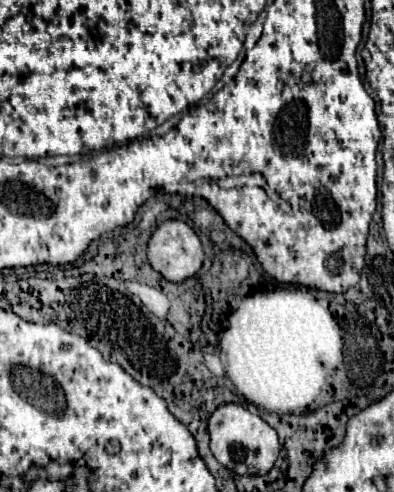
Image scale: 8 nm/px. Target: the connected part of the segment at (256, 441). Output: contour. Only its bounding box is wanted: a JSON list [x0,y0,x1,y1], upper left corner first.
[210,404,278,476]

